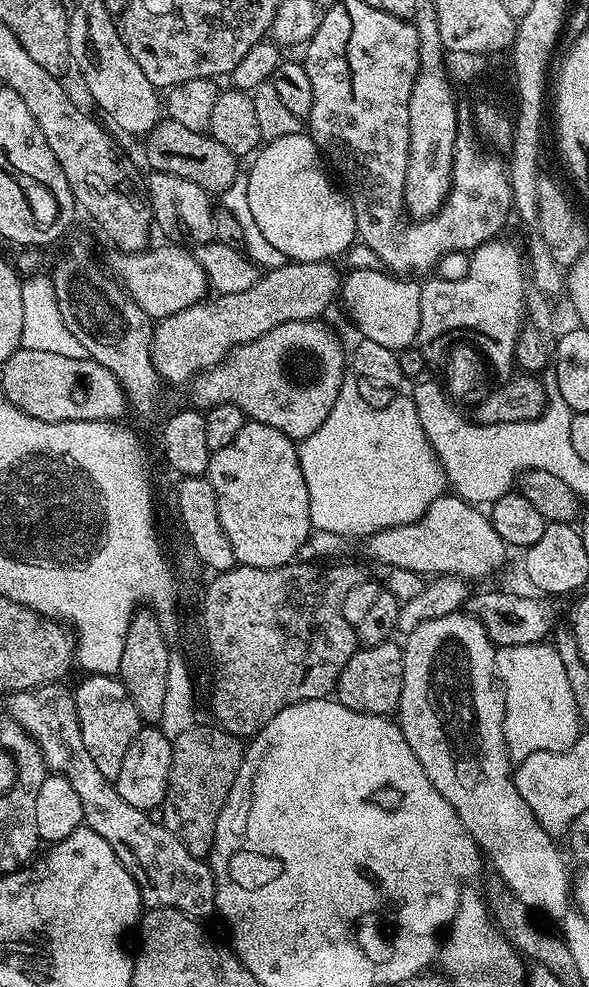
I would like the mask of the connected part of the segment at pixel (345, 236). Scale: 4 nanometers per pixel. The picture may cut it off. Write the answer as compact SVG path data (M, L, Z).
M301 131L267 141L252 162L252 169L246 172L250 214L254 214L258 230L262 230L262 238L266 238L281 257L292 262L332 262L354 244L356 223L352 206L347 195L339 187L336 189L324 173L325 161L311 135Z

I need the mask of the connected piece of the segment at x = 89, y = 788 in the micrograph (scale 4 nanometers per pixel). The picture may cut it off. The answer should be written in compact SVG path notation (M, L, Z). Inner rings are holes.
M57 682L31 688L25 692L11 693L7 697L6 712L39 746L47 767L53 773L64 776L66 782L74 786L78 798L82 798L84 824L90 830L94 830L94 834L102 834L102 838L110 842L110 850L114 850L118 862L131 874L143 903L148 908L176 908L193 918L213 915L216 912L216 887L211 867L201 857L190 854L190 850L186 850L186 846L182 846L182 842L178 842L178 838L174 838L174 834L170 834L170 830L166 830L163 823L156 821L155 824L149 813L132 808L117 794L115 783L106 779L98 770L98 766L94 766L90 754L86 754L86 746L82 746L82 730L78 730L78 710L73 689L63 688L64 686L63 683Z

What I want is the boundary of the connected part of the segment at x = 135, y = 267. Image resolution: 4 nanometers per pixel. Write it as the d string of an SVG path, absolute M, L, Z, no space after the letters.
M164 242L161 248L154 248L142 252L117 251L116 256L109 258L108 264L120 287L155 322L184 310L186 306L194 306L209 295L210 289L202 266L187 247Z

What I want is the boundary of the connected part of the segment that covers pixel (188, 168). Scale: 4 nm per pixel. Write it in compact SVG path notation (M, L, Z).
M164 118L149 130L142 143L144 156L148 159L147 167L151 171L178 174L178 178L187 178L210 194L223 194L230 190L230 186L237 178L238 158L207 132L195 132L187 126L181 126L179 122Z

